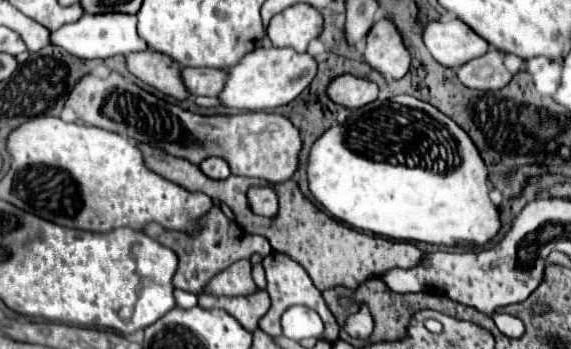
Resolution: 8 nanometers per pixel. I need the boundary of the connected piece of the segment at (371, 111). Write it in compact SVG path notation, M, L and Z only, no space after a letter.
M411 95L391 97L391 105L373 101L355 109L343 125L325 131L311 149L307 175L313 199L329 215L381 237L447 247L483 247L501 229L499 207L489 199L487 165L471 137L439 109Z

